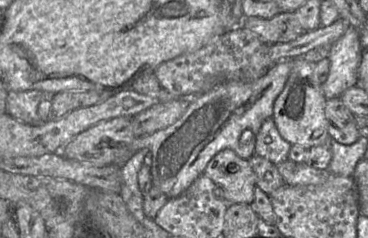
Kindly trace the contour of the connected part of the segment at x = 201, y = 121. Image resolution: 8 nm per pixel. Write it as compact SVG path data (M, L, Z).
M320 46L294 59L281 60L257 80L224 82L189 98L185 112L176 122L153 134L138 137L129 145L130 151L135 153L143 148L149 149L153 185L168 198L179 196L203 174L208 162L219 151L231 149L243 159L253 156L255 136L263 121L272 118L274 101L285 86L293 62L317 63L327 58L330 46Z

